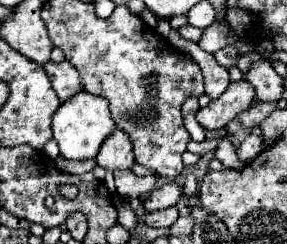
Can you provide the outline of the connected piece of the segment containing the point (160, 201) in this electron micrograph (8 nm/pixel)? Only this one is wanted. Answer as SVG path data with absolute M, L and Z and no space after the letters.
M169 181L169 183L161 185L159 189L153 189L149 193L149 197L145 199L143 207L147 213L157 211L157 209L167 209L167 207L177 205L179 197L181 197L181 187L175 181Z

